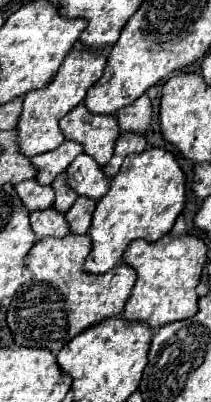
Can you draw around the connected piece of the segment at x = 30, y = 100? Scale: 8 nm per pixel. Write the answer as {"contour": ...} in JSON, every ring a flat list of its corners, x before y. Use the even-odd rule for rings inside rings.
{"contour":[[72,48,70,54,66,56,64,64,60,66,58,74,54,80,42,88,42,90,30,90,24,96,22,104,22,114,18,118,18,150,20,154,32,158,36,154,50,152,58,148,64,142,64,134,58,128,58,122,62,116,66,116,76,104,80,104,92,84,96,84,104,72,106,56,102,52,92,52,92,50,78,50]]}

